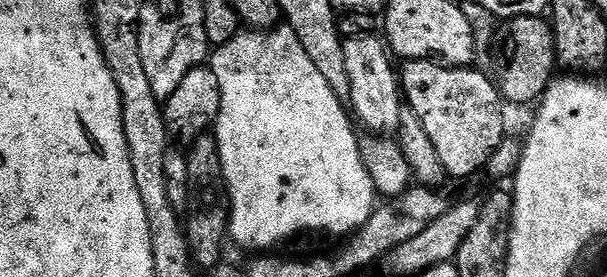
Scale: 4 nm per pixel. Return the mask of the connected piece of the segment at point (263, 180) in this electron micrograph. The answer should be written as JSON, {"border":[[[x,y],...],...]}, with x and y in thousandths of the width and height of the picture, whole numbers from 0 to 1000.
{"border":[[[451,94],[442,108],[399,108],[390,119],[387,137],[381,137],[381,152],[362,162],[349,191],[348,242],[356,278],[361,282],[361,325],[366,332],[366,383],[354,444],[354,473],[357,469],[359,484],[356,545],[361,560],[361,606],[367,625],[369,661],[371,650],[377,661],[379,715],[387,733],[397,736],[400,762],[423,765],[423,794],[379,791],[376,798],[374,838],[381,866],[384,852],[387,877],[405,881],[410,895],[423,895],[417,903],[450,903],[455,899],[450,895],[455,881],[463,881],[468,866],[479,863],[481,852],[496,852],[501,838],[550,838],[552,848],[568,859],[588,838],[613,787],[624,736],[624,697],[616,679],[611,628],[595,567],[596,509],[591,491],[588,505],[588,477],[582,466],[583,437],[578,430],[563,350],[555,347],[552,325],[545,325],[539,282],[532,282],[532,267],[526,267],[519,224],[512,224],[506,181],[499,181],[486,108],[479,108],[474,94]]]}

